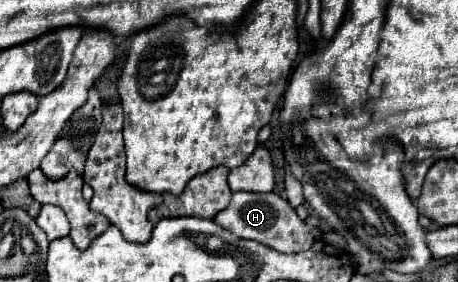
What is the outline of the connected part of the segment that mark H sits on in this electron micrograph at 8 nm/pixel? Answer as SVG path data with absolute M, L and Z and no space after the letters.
M236 191L232 193L232 201L226 209L216 213L214 223L236 235L238 239L250 239L256 243L262 243L270 249L276 249L280 253L300 253L310 249L314 241L322 237L322 231L318 227L306 225L294 211L294 207L282 199L276 193L248 193L248 191Z

